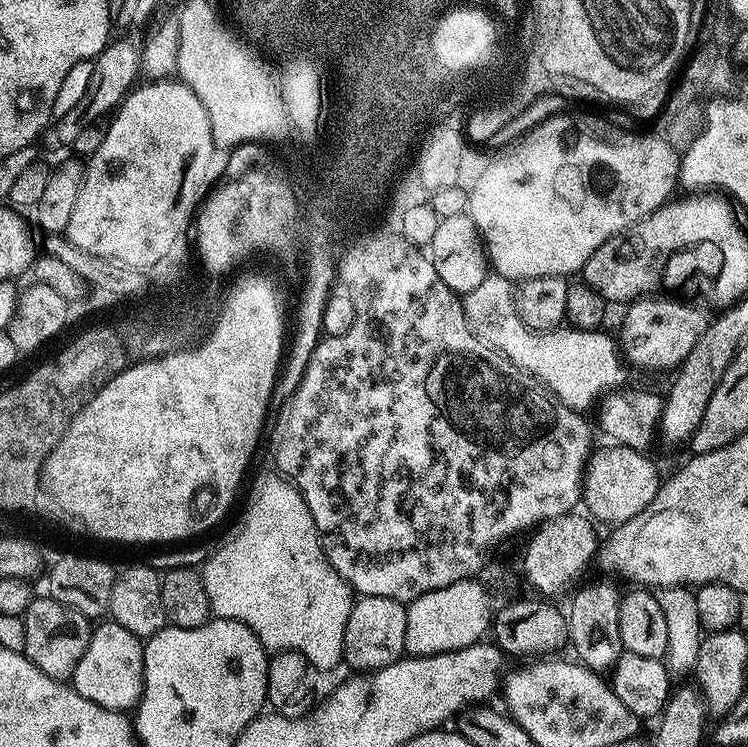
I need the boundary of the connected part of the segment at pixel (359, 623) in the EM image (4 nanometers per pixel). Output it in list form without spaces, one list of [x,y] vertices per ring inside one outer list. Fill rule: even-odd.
[[[360,596],[350,610],[350,618],[346,618],[346,634],[344,635],[343,663],[349,664],[352,670],[375,670],[390,666],[405,655],[406,649],[406,614],[407,607],[394,598],[378,598],[377,596]]]

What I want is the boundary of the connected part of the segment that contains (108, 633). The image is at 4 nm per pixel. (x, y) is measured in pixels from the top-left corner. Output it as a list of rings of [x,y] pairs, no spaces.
[[[108,618],[100,623],[104,622],[92,628],[92,637],[86,652],[82,658],[78,658],[70,684],[82,698],[92,704],[106,710],[127,713],[135,709],[144,689],[144,644],[141,637],[126,630],[126,626],[118,621]]]

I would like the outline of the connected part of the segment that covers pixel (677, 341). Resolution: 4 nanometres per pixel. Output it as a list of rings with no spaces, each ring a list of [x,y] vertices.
[[[645,294],[627,305],[628,313],[624,316],[618,340],[623,353],[626,356],[628,354],[634,363],[641,364],[644,368],[675,369],[690,354],[697,335],[708,328],[710,315],[704,308],[695,308],[692,304],[683,304],[668,296],[654,295],[656,294]]]

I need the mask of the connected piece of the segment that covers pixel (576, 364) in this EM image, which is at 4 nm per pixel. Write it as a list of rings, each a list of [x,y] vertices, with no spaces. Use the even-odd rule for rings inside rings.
[[[490,274],[474,290],[470,290],[463,297],[464,313],[468,319],[468,325],[472,327],[476,337],[486,342],[494,350],[506,354],[510,362],[514,362],[525,374],[531,374],[552,393],[559,403],[573,408],[575,412],[587,413],[587,408],[597,403],[605,394],[619,389],[624,380],[624,368],[620,365],[621,353],[618,351],[618,344],[612,340],[603,330],[585,330],[573,326],[561,326],[552,328],[548,332],[536,332],[527,328],[518,318],[516,309],[516,298],[514,295],[513,281],[504,276]]]

